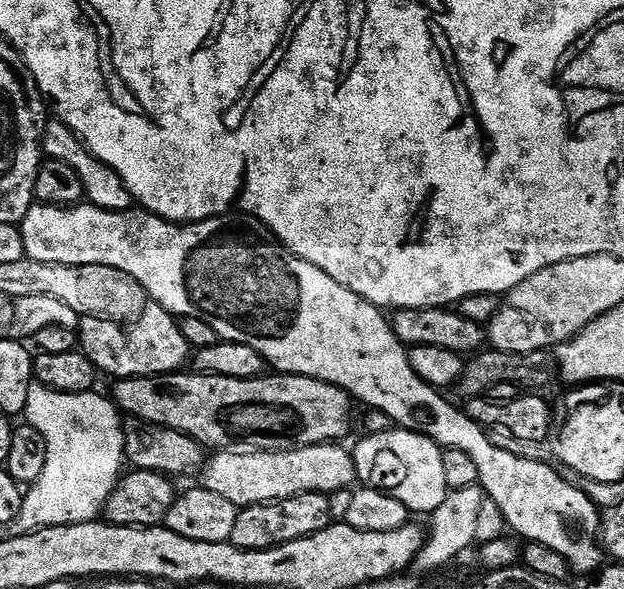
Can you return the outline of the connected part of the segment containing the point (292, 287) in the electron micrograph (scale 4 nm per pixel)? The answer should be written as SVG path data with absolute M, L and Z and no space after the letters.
M36 202L33 203L31 210L26 214L26 218L19 225L19 229L24 239L24 254L29 260L50 262L51 264L61 264L62 266L114 266L114 270L122 270L122 274L130 274L130 278L137 280L148 291L149 297L155 303L160 304L166 311L172 313L173 316L177 318L181 316L202 318L202 322L206 322L206 326L214 326L216 335L220 340L242 342L246 346L258 350L258 354L265 362L271 365L271 367L272 364L276 367L273 369L277 373L287 374L289 376L309 376L315 380L333 384L334 387L347 392L353 401L360 403L361 400L362 403L369 404L367 406L369 409L386 414L392 419L393 425L430 437L435 444L440 445L441 449L453 448L454 450L466 450L466 454L470 454L470 458L474 458L474 463L478 466L479 485L484 489L485 497L496 503L498 510L502 510L505 525L517 537L523 538L525 541L533 544L550 546L550 550L558 550L558 554L562 554L562 558L566 558L568 567L573 573L592 571L592 573L595 573L605 563L603 560L606 560L606 553L598 539L600 525L602 523L602 512L589 496L582 494L582 490L578 486L566 482L559 471L555 472L552 469L553 465L551 463L543 464L537 460L527 460L518 454L510 454L510 450L506 450L499 443L495 444L488 437L489 433L468 417L467 411L463 407L455 408L444 397L447 395L443 391L430 387L426 382L422 382L422 378L418 378L418 374L414 374L414 366L410 366L408 348L394 334L389 317L381 309L377 308L375 304L371 304L369 300L363 300L361 296L354 294L346 286L334 282L334 278L330 278L330 274L326 274L318 266L306 262L302 258L298 258L293 252L289 252L283 244L279 242L264 244L266 229L264 223L257 216L225 214L222 216L212 216L208 220L198 220L194 224L174 224L170 220L163 220L161 216L155 216L153 212L145 212L143 210L111 212L110 210L95 208L93 204L87 202L81 202L71 208L55 208L49 204Z

